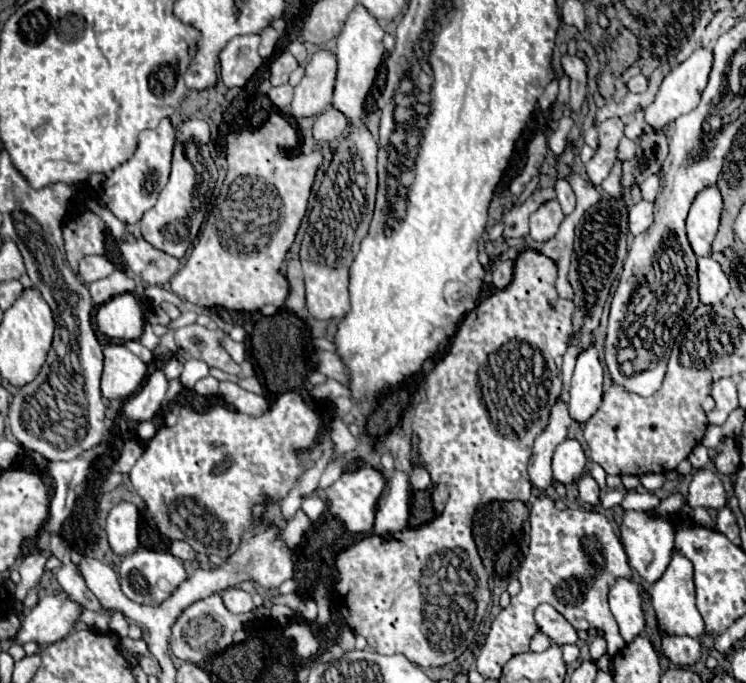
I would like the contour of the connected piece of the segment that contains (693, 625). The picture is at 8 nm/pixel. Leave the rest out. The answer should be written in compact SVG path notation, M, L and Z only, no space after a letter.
M677 548L673 550L673 556L671 556L671 562L669 562L667 570L653 584L651 600L653 600L653 608L657 612L659 630L665 630L669 634L687 634L687 636L693 636L693 638L699 638L699 636L705 634L703 618L701 618L701 614L699 614L697 606L695 606L693 564L683 554L677 554Z

